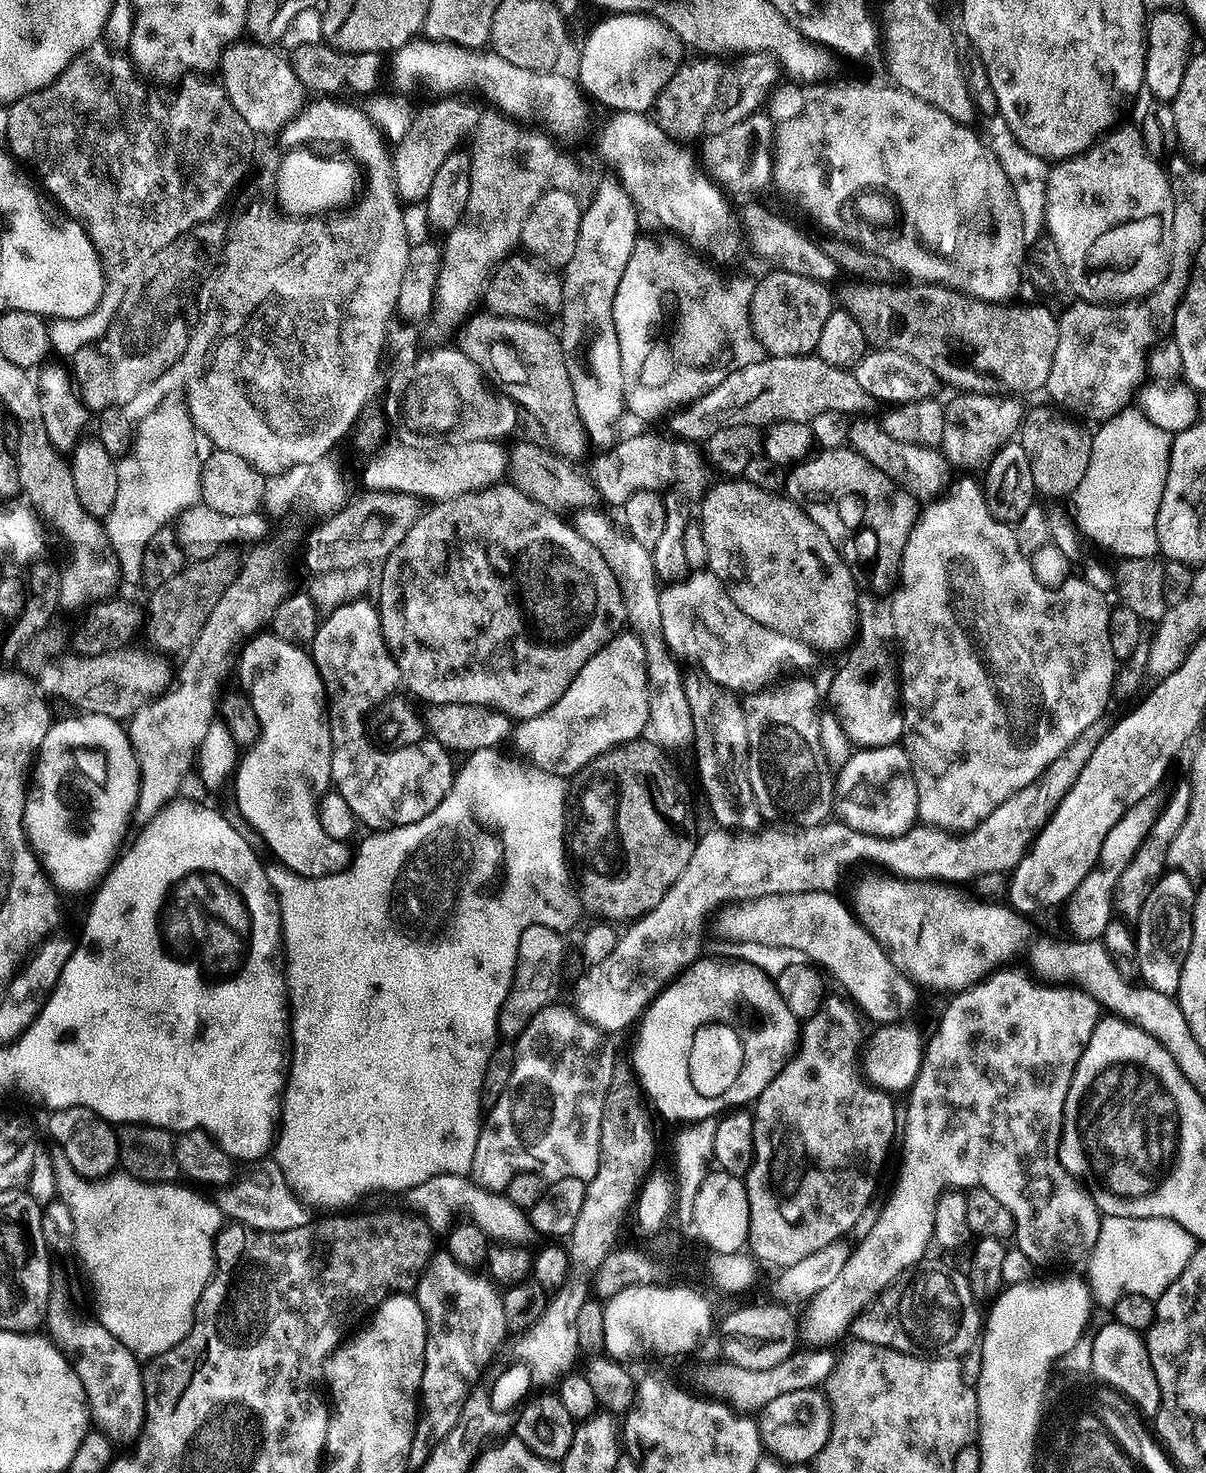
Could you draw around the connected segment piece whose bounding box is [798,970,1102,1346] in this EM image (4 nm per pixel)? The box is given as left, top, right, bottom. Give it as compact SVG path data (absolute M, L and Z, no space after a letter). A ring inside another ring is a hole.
M1008 970L993 971L979 984L957 991L940 1020L940 1033L927 1041L920 1073L906 1096L908 1121L902 1124L912 1151L908 1156L909 1184L893 1202L884 1221L873 1223L860 1245L849 1251L846 1266L842 1266L838 1276L807 1301L808 1309L798 1320L798 1336L808 1343L805 1345L835 1345L835 1340L851 1326L852 1319L867 1304L869 1307L881 1290L929 1255L928 1244L930 1248L936 1225L936 1203L945 1190L974 1187L990 1190L1010 1210L1016 1223L1015 1247L1022 1249L1033 1265L1076 1260L1080 1255L1081 1259L1098 1242L1102 1213L1091 1195L1085 1189L1083 1192L1064 1169L1060 1161L1060 1134L1064 1127L1066 1094L1082 1050L1086 1050L1094 1026L1102 1019L1101 1005L1079 986L1049 986L1037 982L1027 971L1004 971Z

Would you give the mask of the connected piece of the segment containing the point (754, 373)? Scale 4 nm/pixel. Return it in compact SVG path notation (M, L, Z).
M809 354L806 356L769 356L765 355L763 360L750 362L750 366L742 366L714 390L710 390L705 396L700 396L690 404L685 404L678 411L675 411L670 417L670 431L675 437L685 441L700 442L712 435L714 429L725 428L728 424L734 426L767 426L778 420L793 420L794 422L810 422L818 414L826 410L834 409L836 412L845 414L872 414L875 408L878 408L878 402L862 386L858 386L855 375L851 371L843 368L831 368L828 364L822 362L819 356Z

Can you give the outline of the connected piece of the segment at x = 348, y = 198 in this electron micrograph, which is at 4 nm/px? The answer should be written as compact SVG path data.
M301 146L283 153L287 159L292 158L292 162L296 162L296 158L298 158L298 162L302 160L302 170L308 170L308 174L304 172L302 178L280 178L274 183L278 200L278 202L276 201L277 207L285 215L301 218L320 216L349 205L359 193L362 184L362 172L354 160L350 158L330 160L316 156L313 152L315 152L313 149Z

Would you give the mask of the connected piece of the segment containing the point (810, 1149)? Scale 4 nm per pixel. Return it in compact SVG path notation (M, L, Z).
M843 995L827 997L826 1003L814 1016L809 1016L803 1021L799 1047L792 1053L792 1057L784 1063L784 1068L776 1075L762 1090L762 1094L754 1101L754 1150L752 1165L746 1173L748 1186L748 1197L750 1198L750 1230L748 1231L747 1247L759 1261L769 1260L772 1264L787 1266L794 1262L802 1262L802 1258L810 1258L822 1246L830 1246L830 1242L839 1240L855 1229L856 1222L860 1216L869 1211L868 1203L876 1192L876 1179L888 1160L888 1151L892 1148L892 1139L898 1136L898 1120L896 1124L896 1108L892 1105L893 1097L885 1092L883 1088L877 1088L869 1084L863 1071L858 1067L858 1053L866 1040L866 1031L860 1025L862 1016L859 1011Z

